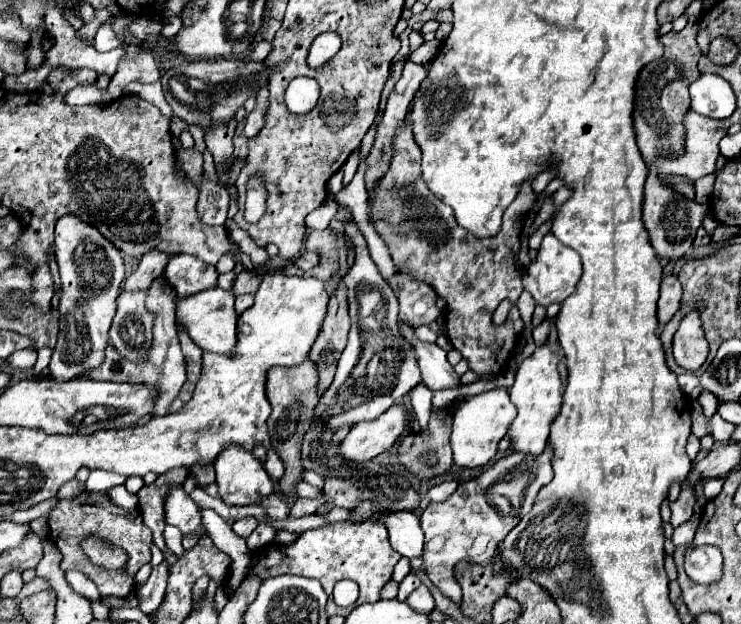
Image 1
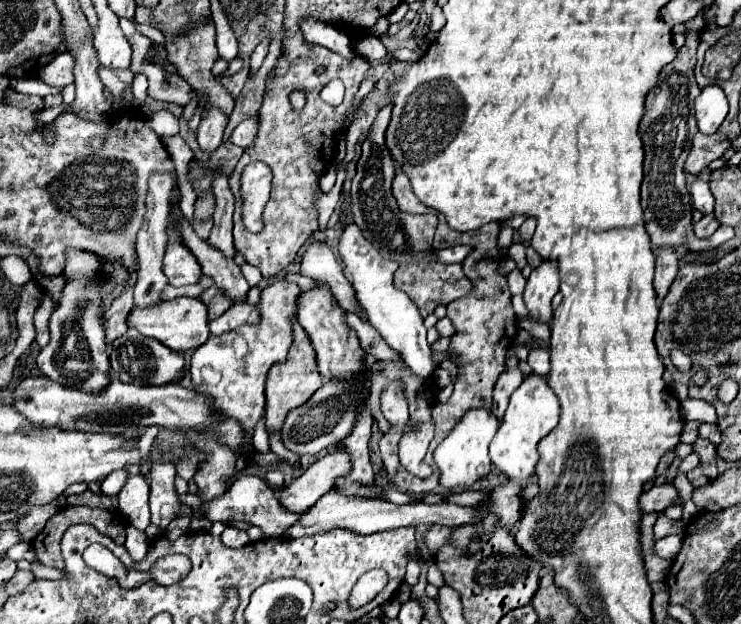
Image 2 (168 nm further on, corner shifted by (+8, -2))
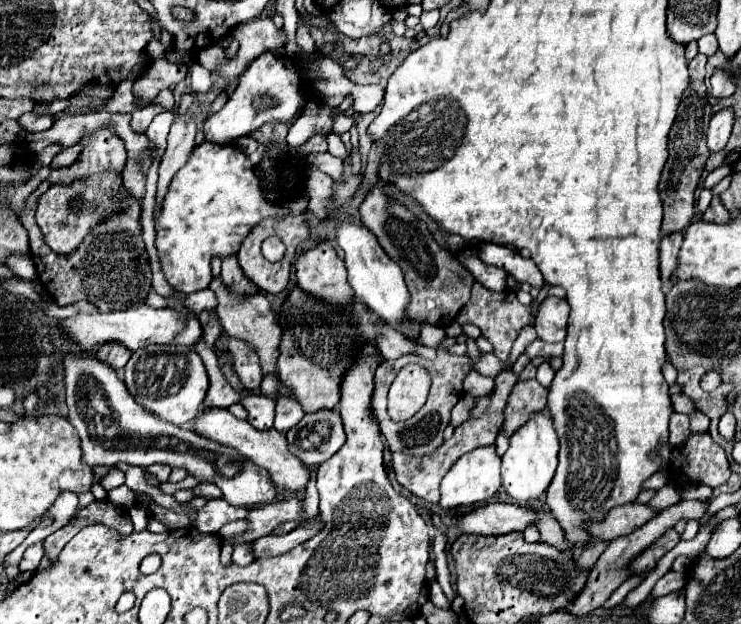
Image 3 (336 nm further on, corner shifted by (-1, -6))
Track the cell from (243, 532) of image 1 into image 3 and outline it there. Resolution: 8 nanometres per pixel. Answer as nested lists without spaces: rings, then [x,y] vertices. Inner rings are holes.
[[[237,544],[233,550],[233,562],[237,566],[249,566],[253,562],[253,554],[251,554],[251,544]]]

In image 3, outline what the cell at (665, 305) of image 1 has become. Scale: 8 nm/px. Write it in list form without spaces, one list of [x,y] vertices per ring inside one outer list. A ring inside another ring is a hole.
[[[665,234],[661,240],[661,250],[659,250],[659,262],[661,262],[661,282],[667,288],[671,288],[671,274],[677,268],[677,256],[683,244],[683,234]]]

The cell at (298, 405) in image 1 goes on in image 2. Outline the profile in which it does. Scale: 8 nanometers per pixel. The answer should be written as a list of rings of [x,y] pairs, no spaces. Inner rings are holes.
[[[298,322],[292,324],[292,330],[294,330],[294,342],[302,342],[302,346],[294,344],[288,360],[282,364],[274,364],[266,378],[266,432],[270,436],[280,434],[288,412],[294,410],[296,406],[302,406],[322,386],[322,378],[320,378],[320,372],[316,366],[316,354],[314,354],[314,348],[312,348],[306,332],[302,330],[302,326]]]

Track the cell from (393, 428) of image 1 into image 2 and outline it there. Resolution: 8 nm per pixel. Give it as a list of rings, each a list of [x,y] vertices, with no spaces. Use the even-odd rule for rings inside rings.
[[[336,446],[330,454],[316,460],[290,486],[282,490],[280,504],[292,512],[306,512],[316,500],[336,486],[336,480],[350,474],[352,460],[344,446]]]

